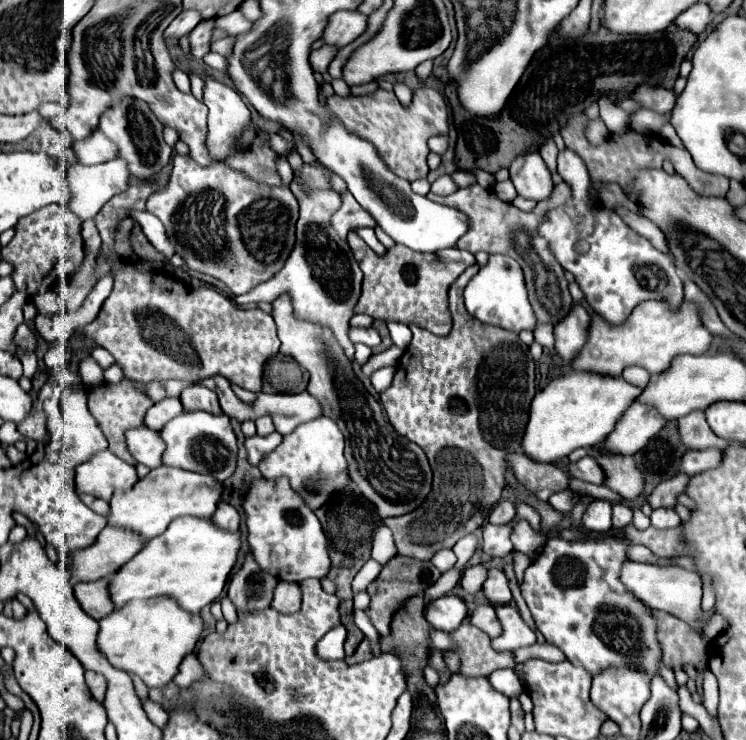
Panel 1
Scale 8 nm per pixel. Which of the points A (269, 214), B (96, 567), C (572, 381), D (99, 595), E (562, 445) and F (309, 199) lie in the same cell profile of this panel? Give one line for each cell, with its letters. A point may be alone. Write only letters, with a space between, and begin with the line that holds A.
A
B
C E
D
F

